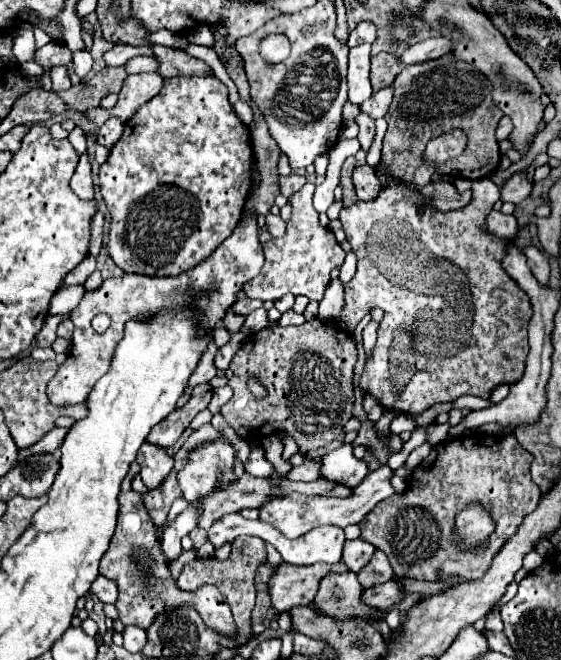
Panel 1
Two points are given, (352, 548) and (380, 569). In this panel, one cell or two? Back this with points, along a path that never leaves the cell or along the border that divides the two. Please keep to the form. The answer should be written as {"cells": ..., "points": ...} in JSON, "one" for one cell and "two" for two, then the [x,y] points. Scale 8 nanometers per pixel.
{"cells":"two","points":[[356,573],[358,573],[364,566],[366,566],[366,564],[372,559],[372,556],[374,555],[374,552],[376,552],[377,549]]}

